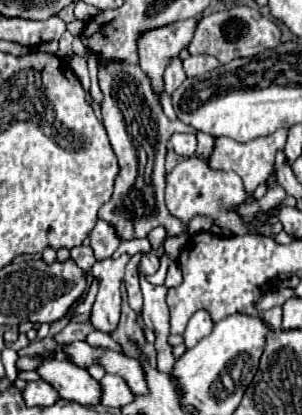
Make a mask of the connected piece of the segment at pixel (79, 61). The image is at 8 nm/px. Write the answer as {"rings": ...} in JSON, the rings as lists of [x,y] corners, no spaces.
{"rings":[[[73,54],[69,66],[71,66],[71,70],[75,72],[75,76],[81,80],[81,84],[83,84],[83,88],[85,88],[85,92],[87,92],[87,100],[91,100],[91,98],[89,98],[89,72],[87,72],[87,62],[85,62],[85,58]]]}

